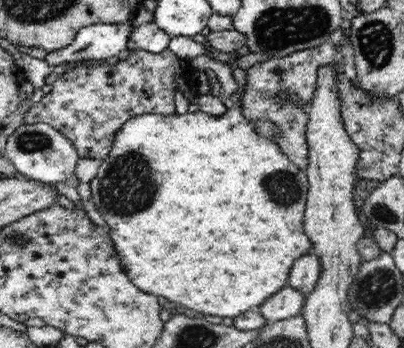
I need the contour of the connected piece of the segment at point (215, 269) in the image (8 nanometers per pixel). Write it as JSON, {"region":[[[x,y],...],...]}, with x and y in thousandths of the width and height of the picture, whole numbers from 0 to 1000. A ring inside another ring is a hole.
{"region":[[[507,92],[475,109],[522,147],[520,167],[579,195],[589,241],[582,307],[545,333],[478,310],[455,328],[342,330],[304,353],[277,431],[223,520],[225,586],[267,652],[277,721],[297,767],[344,833],[389,853],[401,848],[478,894],[507,894],[512,911],[579,914],[604,894],[639,891],[661,853],[705,819],[725,750],[772,718],[770,690],[750,658],[762,514],[676,399],[636,385],[597,325],[592,282],[609,207],[589,193],[584,149],[537,149],[517,135]],[[334,463],[394,474],[334,474]]]}

